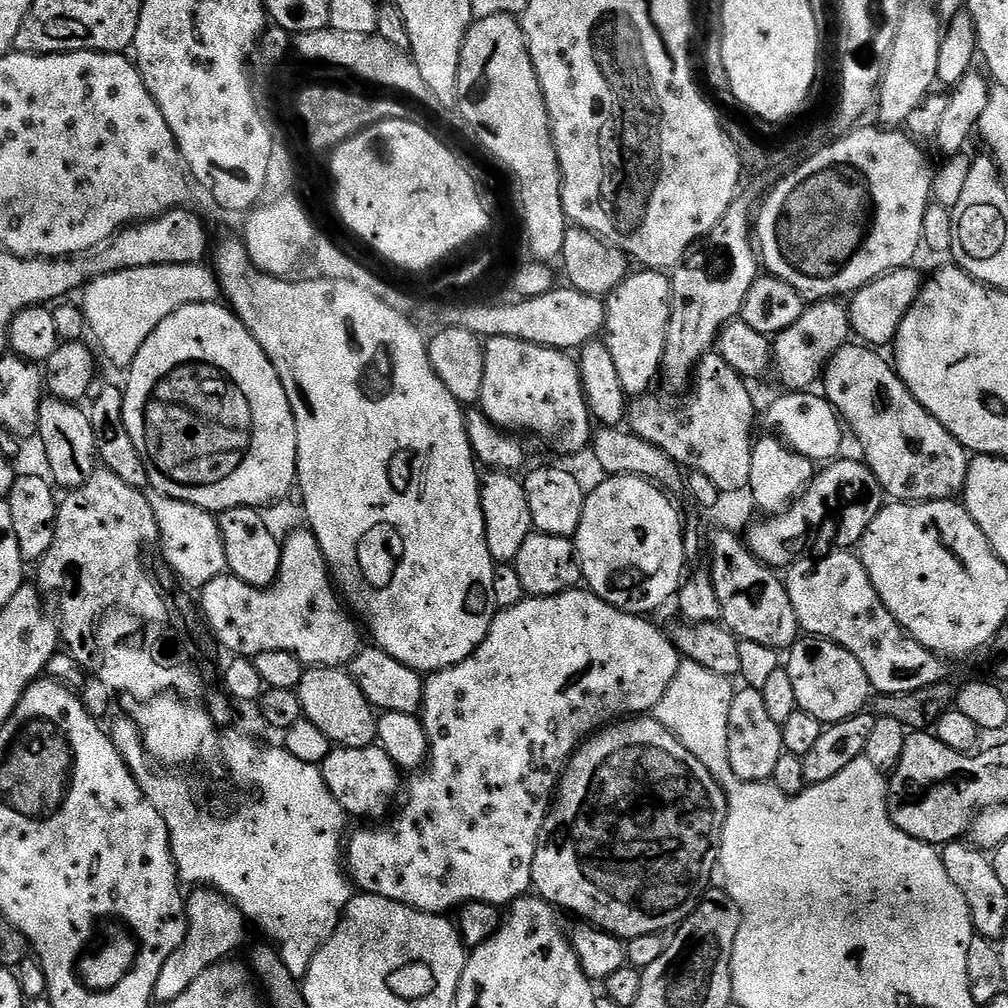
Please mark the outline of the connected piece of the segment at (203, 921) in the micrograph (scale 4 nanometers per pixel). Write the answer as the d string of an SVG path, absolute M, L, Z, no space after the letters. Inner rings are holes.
M203 886L189 892L192 893L187 893L183 910L188 916L188 933L182 946L178 946L178 950L166 958L166 966L162 966L162 974L158 974L156 983L155 999L159 1003L161 1000L164 1006L170 1006L174 998L178 998L178 994L182 994L182 990L186 990L186 986L190 986L190 982L202 974L202 970L227 961L231 957L228 955L244 940L246 921L230 901L225 900L219 892Z

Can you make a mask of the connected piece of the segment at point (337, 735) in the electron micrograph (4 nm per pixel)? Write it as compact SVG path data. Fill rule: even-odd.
M305 667L302 682L294 690L302 702L303 719L314 722L333 745L342 748L371 748L376 744L377 709L358 690L358 682L343 667Z

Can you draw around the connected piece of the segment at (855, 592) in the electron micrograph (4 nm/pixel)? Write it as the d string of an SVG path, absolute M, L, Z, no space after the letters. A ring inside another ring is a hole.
M845 550L819 558L801 558L787 569L786 583L801 629L809 637L829 640L854 654L877 693L889 696L922 690L947 677L945 657L926 650L886 610L859 555Z

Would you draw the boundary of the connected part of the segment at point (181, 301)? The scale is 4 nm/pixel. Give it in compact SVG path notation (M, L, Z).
M167 264L166 266L142 266L111 272L89 280L82 289L82 307L88 323L90 336L100 347L99 355L109 360L116 368L132 367L142 342L182 306L191 304L215 304L218 300L218 285L215 275L207 267L194 264Z

